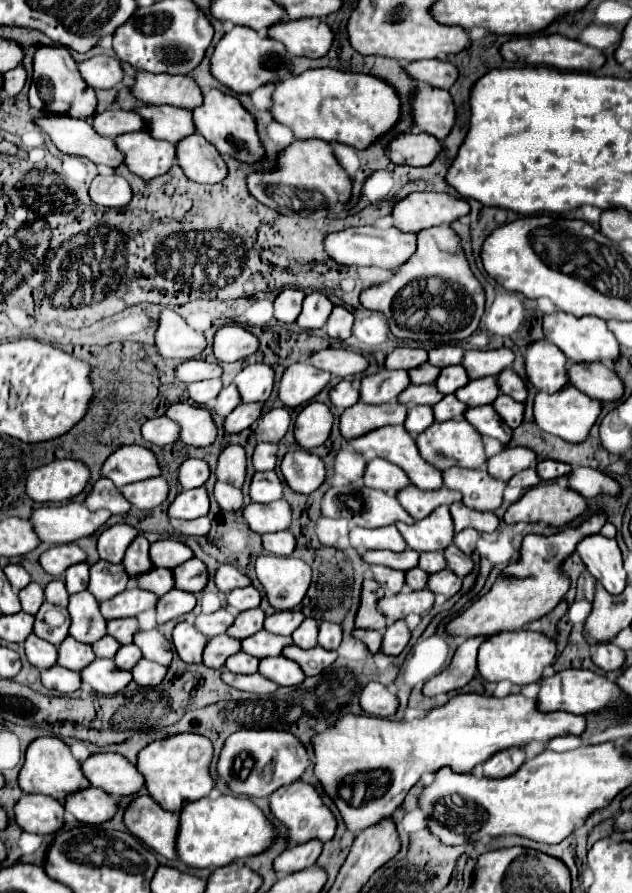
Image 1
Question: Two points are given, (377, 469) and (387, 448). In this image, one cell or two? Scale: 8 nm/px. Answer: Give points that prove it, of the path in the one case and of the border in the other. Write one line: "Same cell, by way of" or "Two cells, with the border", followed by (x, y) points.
Two cells, with the border (367, 458), (375, 456), (392, 462), (392, 464), (404, 470), (411, 483)

